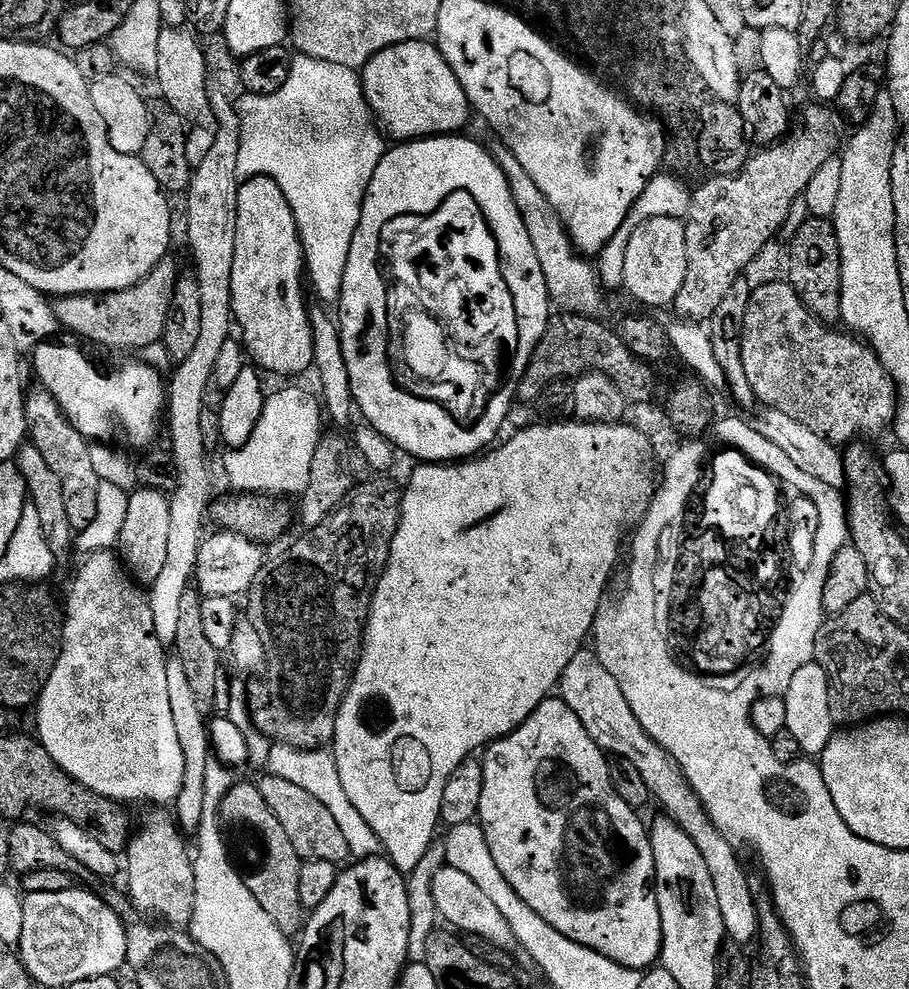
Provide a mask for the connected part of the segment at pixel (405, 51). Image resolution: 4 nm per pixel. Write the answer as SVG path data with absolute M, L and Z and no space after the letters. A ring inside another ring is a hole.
M423 39L395 44L379 52L362 69L364 97L373 117L389 137L397 136L395 139L400 142L459 133L470 117L462 82L458 82L454 70L450 70L439 47L428 43L432 42Z

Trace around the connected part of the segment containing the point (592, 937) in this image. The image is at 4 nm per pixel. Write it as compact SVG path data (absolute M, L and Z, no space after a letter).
M559 698L543 700L530 714L530 718L522 726L518 726L508 736L495 740L482 752L482 763L484 766L484 777L482 778L482 802L480 803L480 814L478 823L484 829L486 842L490 846L490 854L494 854L494 862L498 862L498 870L502 870L502 878L510 882L510 886L538 914L538 918L546 918L558 934L566 934L574 942L610 958L627 968L639 968L648 970L659 961L662 950L662 918L658 910L658 898L654 881L656 879L656 867L654 866L654 850L652 849L652 838L646 824L640 821L641 813L635 808L626 806L622 798L618 798L618 790L614 790L614 782L610 782L609 757L604 749L599 748L590 738L586 726L578 722L578 714L566 706L566 702Z

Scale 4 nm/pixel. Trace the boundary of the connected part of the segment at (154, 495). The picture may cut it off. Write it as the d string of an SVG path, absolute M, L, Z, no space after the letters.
M141 487L129 495L126 522L123 523L118 555L133 580L141 586L158 582L170 554L170 499L156 488Z

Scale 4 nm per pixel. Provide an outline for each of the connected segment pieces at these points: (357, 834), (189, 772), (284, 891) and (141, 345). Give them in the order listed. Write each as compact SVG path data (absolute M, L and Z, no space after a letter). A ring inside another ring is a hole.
M275 743L270 752L266 770L269 775L283 778L286 782L291 782L294 786L301 787L302 790L317 798L322 802L334 817L334 822L341 827L342 834L345 835L349 855L355 859L368 859L372 856L379 856L383 853L383 844L374 830L370 829L370 824L366 822L362 814L358 813L350 798L343 789L341 774L338 772L335 757L325 749L314 751L304 751L301 748L286 746Z
M177 658L168 660L166 670L166 686L170 693L170 711L174 717L174 726L178 730L178 746L182 746L182 754L186 760L186 774L180 797L174 802L174 815L185 833L195 833L205 816L204 779L208 776L208 756L210 758L209 725L204 718L205 709L194 698L194 689L190 687L190 678L186 678L186 670L182 670L182 662Z
M255 783L234 785L220 800L218 819L228 841L230 859L236 865L246 890L258 898L258 906L270 914L274 926L278 926L284 936L299 937L306 923L306 909L298 895L302 861L282 822L278 822L274 810L266 806L266 798L262 798L259 787Z
M166 258L154 266L145 280L117 292L97 292L91 296L62 296L55 301L56 319L65 329L77 332L104 348L137 348L143 350L159 344L164 338L166 314L174 298L178 279L176 264Z

